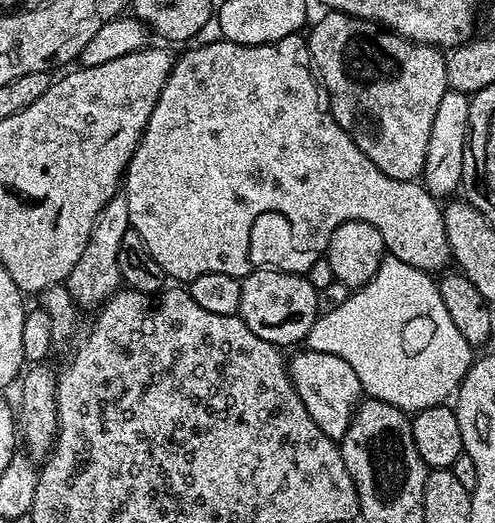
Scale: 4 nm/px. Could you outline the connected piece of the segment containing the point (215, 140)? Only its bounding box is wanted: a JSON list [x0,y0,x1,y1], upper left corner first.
[123,33,451,283]

